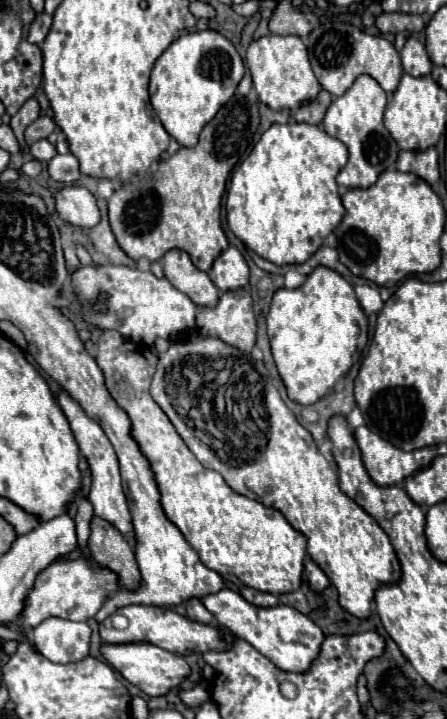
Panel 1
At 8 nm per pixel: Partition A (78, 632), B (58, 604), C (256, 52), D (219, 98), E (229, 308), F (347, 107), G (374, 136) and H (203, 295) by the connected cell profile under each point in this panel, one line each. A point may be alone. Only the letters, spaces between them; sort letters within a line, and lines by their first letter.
A
B
C
D
E
F G
H

